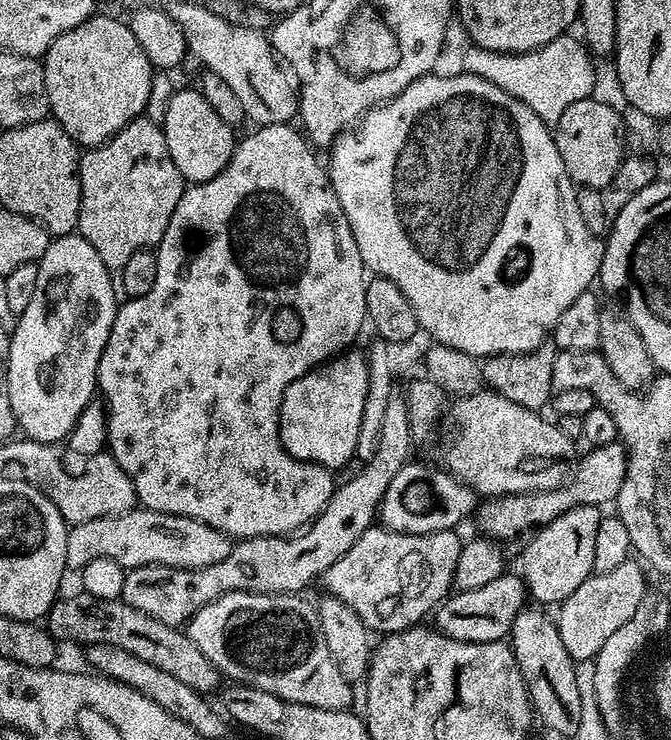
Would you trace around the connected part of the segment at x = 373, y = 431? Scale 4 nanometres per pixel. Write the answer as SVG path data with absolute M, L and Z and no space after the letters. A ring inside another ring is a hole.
M426 334L411 336L406 342L390 342L380 337L375 337L367 349L368 358L368 386L366 406L363 408L362 426L359 430L359 442L356 447L357 457L361 461L367 460L376 453L377 442L380 440L383 413L389 398L394 394L394 378L404 376L408 380L424 380L428 377L425 366L425 356L429 352L432 340Z

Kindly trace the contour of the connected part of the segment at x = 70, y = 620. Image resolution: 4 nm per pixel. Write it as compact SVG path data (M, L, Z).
M83 590L77 591L77 596L66 596L57 599L46 617L48 634L53 640L57 642L73 640L74 643L81 644L81 646L89 644L118 646L118 650L130 650L130 654L151 662L153 666L158 666L158 670L166 670L166 674L174 674L174 678L186 682L186 686L194 686L194 690L199 692L212 694L216 687L217 689L221 687L222 673L208 661L206 654L202 654L202 650L198 650L198 646L188 637L187 631L171 628L158 622L156 618L150 618L150 614L142 614L142 610L134 610L134 606L130 606L123 598L119 600L94 598Z

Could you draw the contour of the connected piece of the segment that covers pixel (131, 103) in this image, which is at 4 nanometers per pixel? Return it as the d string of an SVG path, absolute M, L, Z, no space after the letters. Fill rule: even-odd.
M93 14L74 26L74 30L66 30L66 34L58 37L42 57L51 115L64 127L66 134L85 149L105 144L129 122L145 115L154 75L152 63L146 58L142 46L138 46L138 38L134 38L127 23L123 19L100 15Z

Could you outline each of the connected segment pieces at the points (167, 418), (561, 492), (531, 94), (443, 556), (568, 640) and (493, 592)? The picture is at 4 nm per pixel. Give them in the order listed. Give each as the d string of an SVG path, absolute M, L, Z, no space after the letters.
M291 123L253 127L253 132L232 149L230 162L217 176L185 187L178 206L174 206L174 214L170 214L170 226L166 226L166 234L162 234L155 249L158 278L154 278L150 294L125 299L117 307L114 326L110 330L110 338L106 338L96 375L98 392L108 413L110 455L132 479L137 501L152 512L206 522L206 526L214 526L233 538L299 533L330 502L334 491L333 473L323 464L308 464L305 460L294 459L282 446L280 407L290 382L355 345L352 343L360 327L366 324L366 269L362 254L358 254L358 242L354 242L350 222L338 202L338 194L334 194L327 167L312 153L313 145L306 139L305 133L299 127L292 127Z
M617 442L601 448L592 448L581 458L577 468L575 465L568 483L560 488L549 492L517 492L503 498L485 499L478 508L480 528L484 531L481 533L497 542L505 542L504 540L512 540L523 532L531 533L533 530L543 528L545 524L554 522L554 518L558 518L571 508L577 508L583 504L611 505L622 490L627 469L628 449L623 443Z
M565 34L532 52L495 52L468 46L460 56L460 64L467 75L486 78L498 90L506 90L518 102L530 106L544 124L555 126L572 103L587 100L595 93L592 91L596 88L596 68L591 59L583 39L575 40L572 34Z
M383 526L370 527L330 570L324 572L323 591L346 602L373 633L391 634L415 628L453 587L454 570L462 547L461 537L456 534L449 530L415 536L409 532L390 532Z
M629 558L622 566L609 572L598 572L586 578L570 598L559 605L558 623L562 634L562 646L579 662L593 659L606 638L623 626L623 624L638 610L638 602L642 602L646 591L644 585L645 569L635 559Z
M505 574L494 578L494 582L490 582L487 586L478 586L478 590L466 590L449 595L435 609L434 624L445 636L462 642L471 644L500 642L511 633L514 618L518 618L528 599L528 589L523 575Z

